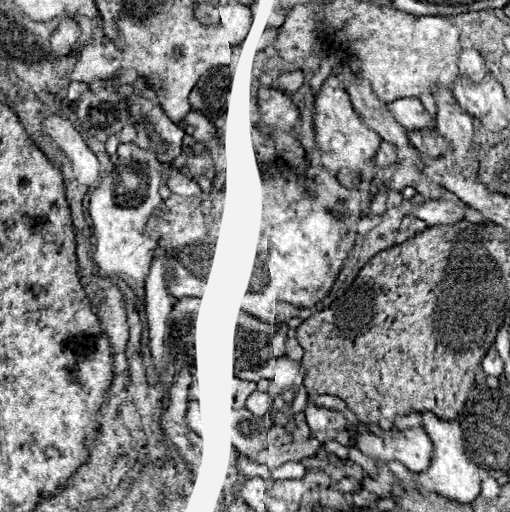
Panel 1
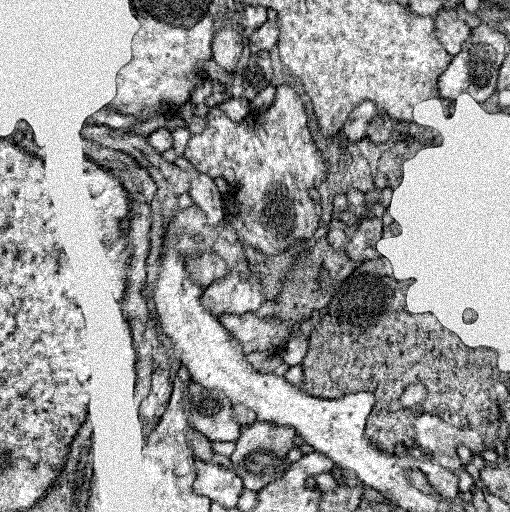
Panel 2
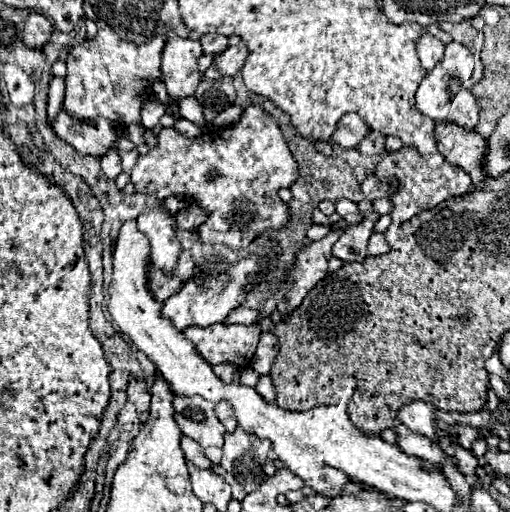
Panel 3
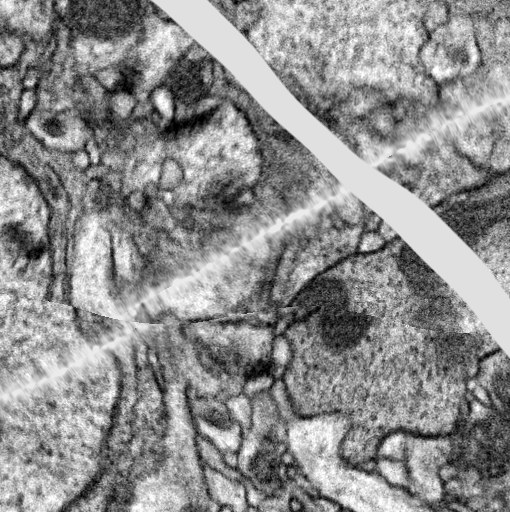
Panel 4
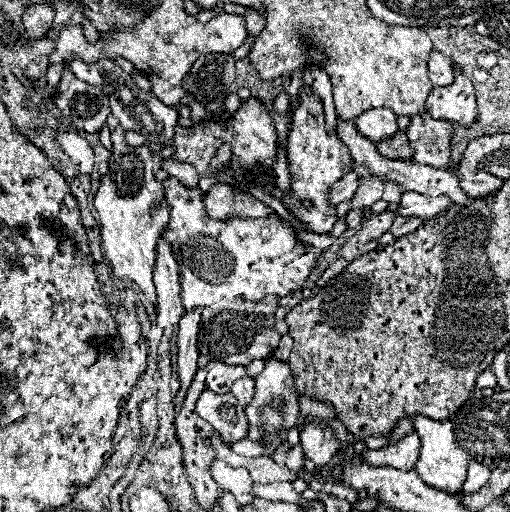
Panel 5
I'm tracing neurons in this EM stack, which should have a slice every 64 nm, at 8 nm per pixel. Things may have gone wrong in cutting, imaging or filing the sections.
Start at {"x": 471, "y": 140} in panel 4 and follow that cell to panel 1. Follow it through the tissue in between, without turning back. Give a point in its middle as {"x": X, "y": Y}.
{"x": 454, "y": 124}

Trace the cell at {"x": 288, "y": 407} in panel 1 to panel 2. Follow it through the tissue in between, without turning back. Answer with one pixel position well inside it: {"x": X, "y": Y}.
{"x": 262, "y": 452}

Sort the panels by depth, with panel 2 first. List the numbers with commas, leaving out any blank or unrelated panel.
2, 3, 4, 5, 1

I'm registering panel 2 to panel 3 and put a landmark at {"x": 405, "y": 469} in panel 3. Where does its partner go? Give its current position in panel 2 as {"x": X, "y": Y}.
{"x": 410, "y": 483}

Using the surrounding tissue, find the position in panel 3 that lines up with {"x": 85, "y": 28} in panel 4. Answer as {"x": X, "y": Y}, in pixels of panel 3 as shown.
{"x": 112, "y": 23}

